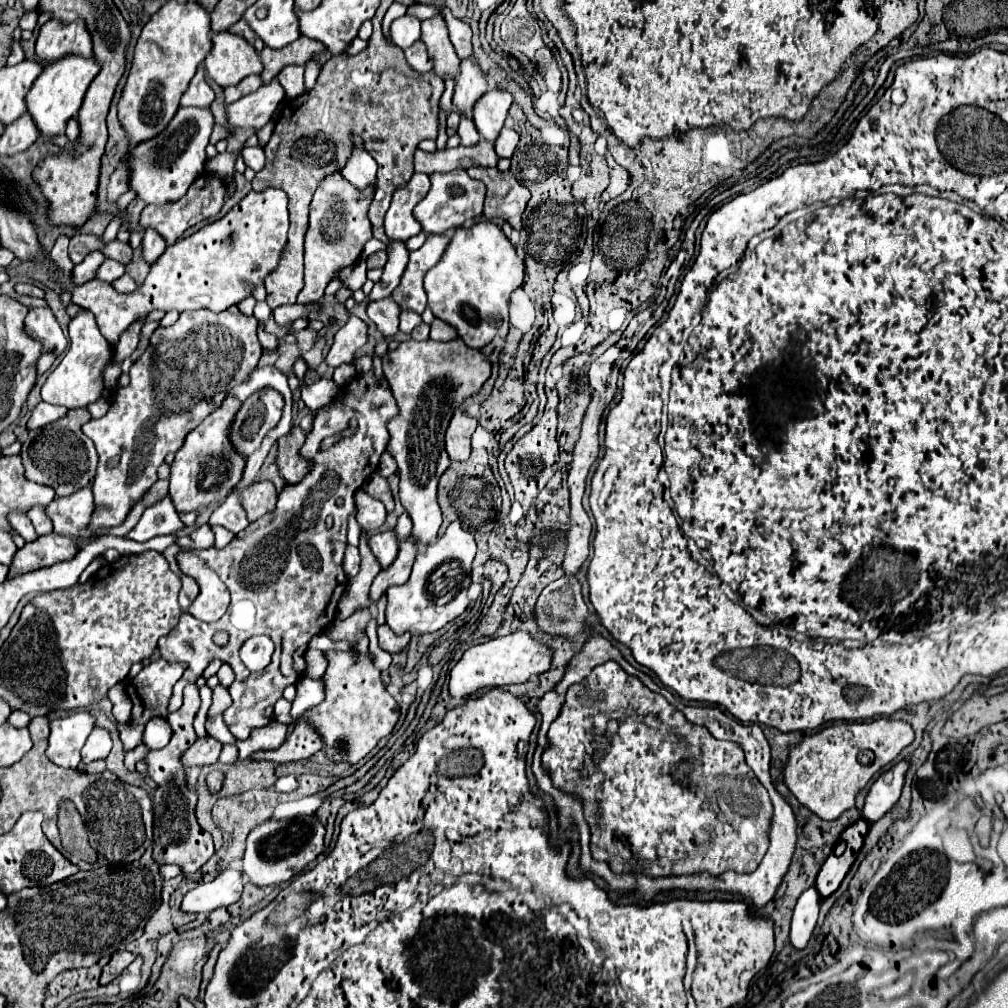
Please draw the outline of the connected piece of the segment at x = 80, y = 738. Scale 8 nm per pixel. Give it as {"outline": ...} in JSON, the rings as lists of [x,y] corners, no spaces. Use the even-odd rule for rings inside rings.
{"outline":[[[77,712],[53,720],[49,746],[45,750],[49,762],[61,768],[77,768],[77,764],[81,762],[79,752],[93,728],[95,728],[95,720],[89,712]]]}

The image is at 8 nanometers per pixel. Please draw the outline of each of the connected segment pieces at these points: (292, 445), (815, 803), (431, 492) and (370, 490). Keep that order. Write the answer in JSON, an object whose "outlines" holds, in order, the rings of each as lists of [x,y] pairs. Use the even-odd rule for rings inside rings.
{"outlines":[[[[295,426],[291,430],[291,434],[279,438],[277,464],[281,470],[281,478],[287,484],[299,482],[305,476],[305,472],[309,470],[309,462],[299,456],[299,448],[303,446],[303,442],[305,442],[305,434],[301,432],[299,426]]],[[[877,718],[873,722],[835,722],[791,748],[791,756],[785,766],[785,782],[811,812],[823,820],[835,820],[855,804],[857,794],[875,776],[875,772],[895,760],[895,756],[911,742],[913,728],[903,720]],[[863,750],[871,750],[875,754],[871,764],[859,760]]],[[[461,338],[451,342],[407,340],[387,356],[389,362],[383,362],[383,370],[401,410],[399,416],[389,422],[391,442],[387,452],[391,452],[399,464],[399,498],[413,520],[411,536],[417,544],[429,544],[437,538],[443,522],[437,504],[437,482],[449,468],[449,456],[443,442],[447,424],[455,408],[477,394],[491,376],[491,362],[479,350],[469,348]]],[[[373,474],[373,476],[369,478],[369,482],[365,484],[365,490],[367,490],[367,494],[371,494],[373,498],[381,500],[381,502],[383,502],[383,506],[387,508],[387,512],[391,512],[391,510],[393,510],[393,496],[391,496],[389,484],[387,484],[387,480],[385,480],[383,476]]]]}

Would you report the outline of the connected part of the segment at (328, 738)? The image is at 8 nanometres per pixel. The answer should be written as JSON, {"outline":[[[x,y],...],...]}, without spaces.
{"outline":[[[369,608],[357,610],[347,620],[333,620],[327,628],[327,636],[331,640],[345,640],[349,642],[349,650],[327,650],[325,658],[329,662],[327,672],[323,674],[325,684],[325,700],[307,710],[303,716],[319,730],[327,744],[327,756],[333,758],[333,746],[343,740],[347,744],[347,758],[351,764],[359,762],[367,756],[383,736],[389,736],[395,728],[399,718],[399,706],[395,698],[385,690],[381,680],[381,672],[373,666],[369,658],[369,638],[367,638],[367,624],[371,622]]]}

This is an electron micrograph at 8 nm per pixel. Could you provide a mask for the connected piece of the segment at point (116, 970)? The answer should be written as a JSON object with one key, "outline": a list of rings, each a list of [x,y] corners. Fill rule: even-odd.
{"outline":[[[117,950],[111,960],[105,964],[103,974],[101,974],[101,984],[109,984],[111,980],[115,980],[131,962],[135,960],[135,956],[127,950]]]}

